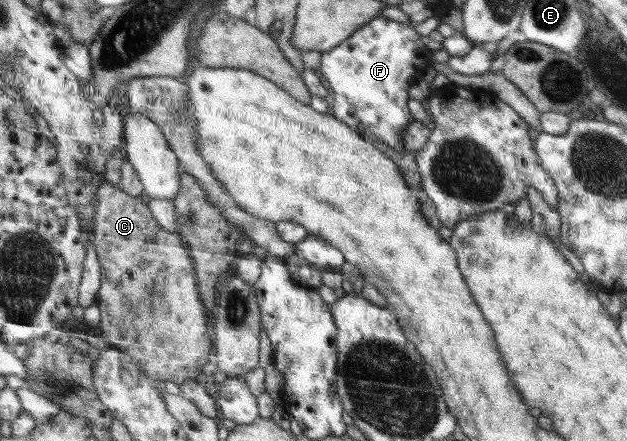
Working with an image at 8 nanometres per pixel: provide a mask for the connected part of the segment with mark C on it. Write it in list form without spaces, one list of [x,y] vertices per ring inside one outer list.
[[[103,182],[97,191],[93,239],[103,269],[103,282],[99,286],[95,303],[101,313],[99,326],[102,337],[134,357],[150,378],[177,384],[196,381],[195,377],[201,373],[211,353],[211,343],[205,337],[205,309],[195,289],[198,286],[195,283],[196,267],[193,267],[189,251],[183,247],[183,241],[175,232],[165,231],[156,219],[151,219],[152,211],[145,207],[139,197],[125,194],[109,182]]]

